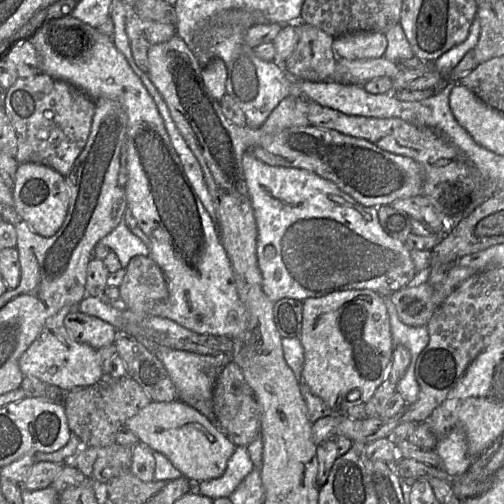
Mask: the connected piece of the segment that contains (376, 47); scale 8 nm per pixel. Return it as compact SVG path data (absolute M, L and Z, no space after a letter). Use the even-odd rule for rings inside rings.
M374 31L343 34L332 43L335 56L349 60L384 57L386 48L386 36Z

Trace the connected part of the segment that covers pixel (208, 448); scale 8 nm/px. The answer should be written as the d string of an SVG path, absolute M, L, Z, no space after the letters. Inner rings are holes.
M180 400L153 402L125 422L139 442L153 452L165 455L182 476L194 484L213 480L223 475L236 445L213 421Z

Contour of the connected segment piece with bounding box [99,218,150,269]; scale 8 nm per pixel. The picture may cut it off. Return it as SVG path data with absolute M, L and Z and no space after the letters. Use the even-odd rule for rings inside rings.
M124 218L117 228L99 243L109 247L118 256L121 269L126 269L134 257L149 256L150 252L150 249L127 227Z

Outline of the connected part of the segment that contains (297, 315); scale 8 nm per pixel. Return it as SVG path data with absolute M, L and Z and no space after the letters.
M283 298L274 304L274 322L282 338L298 338L302 329L303 302Z

